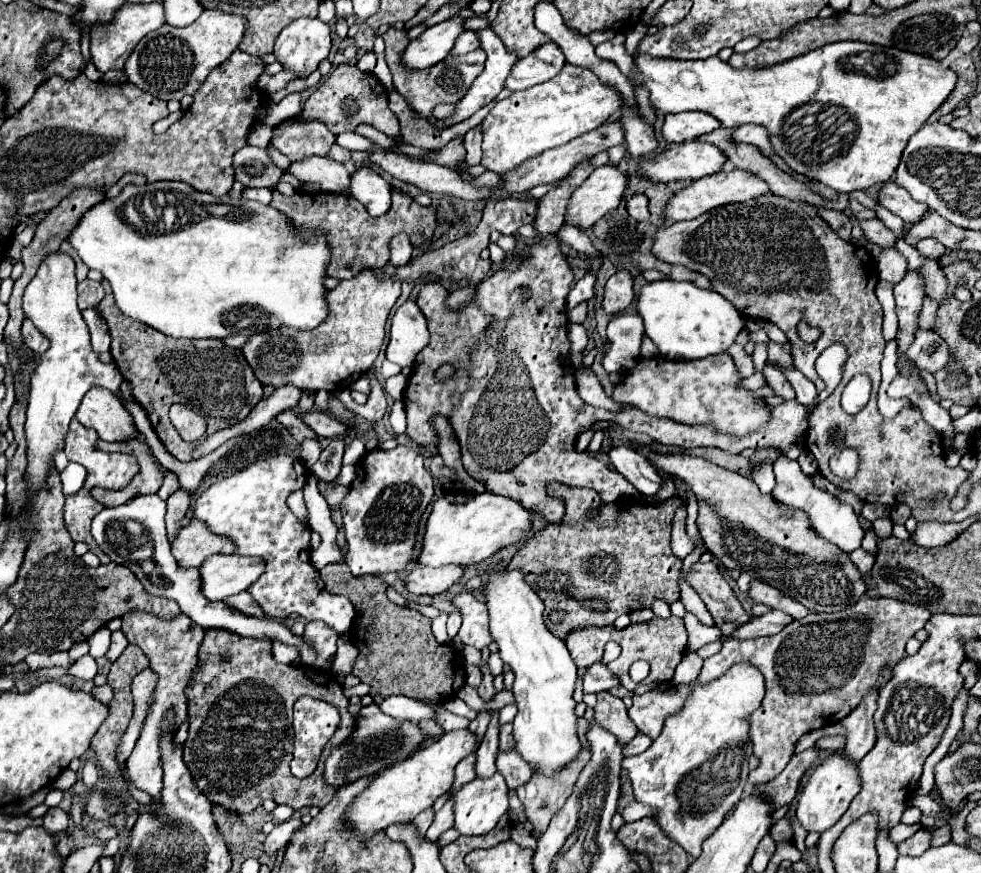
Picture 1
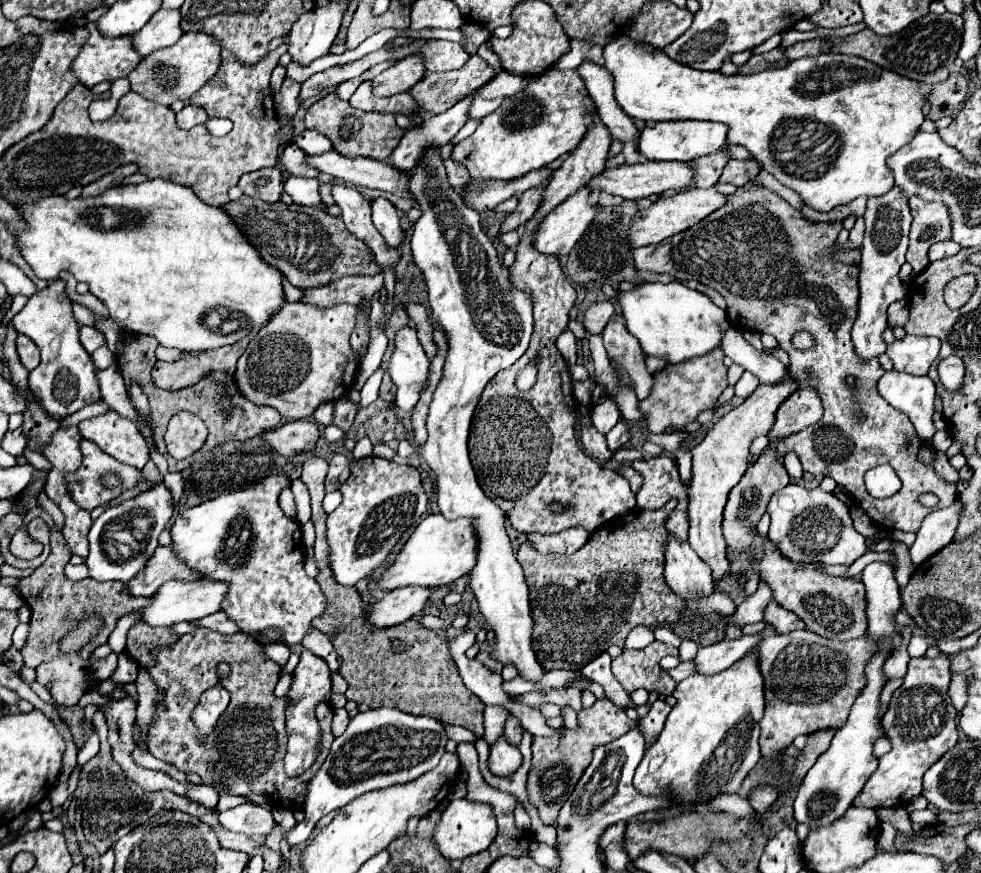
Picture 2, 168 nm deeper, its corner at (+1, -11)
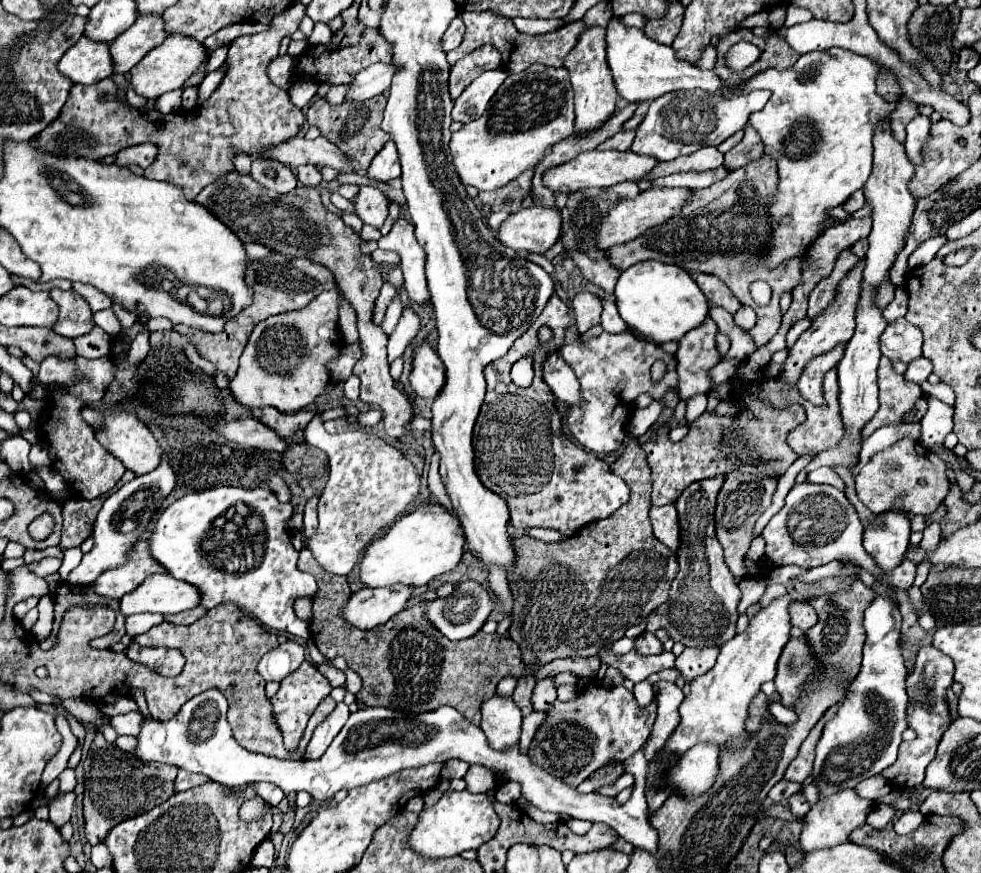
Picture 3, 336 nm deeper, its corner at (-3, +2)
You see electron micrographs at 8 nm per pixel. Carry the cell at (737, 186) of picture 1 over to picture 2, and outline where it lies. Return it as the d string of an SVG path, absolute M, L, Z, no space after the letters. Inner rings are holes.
M708 187L708 189L688 189L688 191L680 191L672 197L660 197L656 199L648 209L642 209L630 227L630 243L632 247L642 247L642 245L652 245L652 243L660 243L666 237L672 237L674 233L682 233L688 227L692 227L694 223L698 223L700 219L704 219L706 215L714 213L718 207L724 207L728 195L718 193L716 187Z

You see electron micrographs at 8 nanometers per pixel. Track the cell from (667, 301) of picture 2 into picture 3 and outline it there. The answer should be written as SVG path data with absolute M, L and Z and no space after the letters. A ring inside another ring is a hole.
M638 262L624 270L614 288L616 306L628 330L638 338L664 344L680 340L688 330L700 326L708 316L708 298L702 294L690 274L664 262Z

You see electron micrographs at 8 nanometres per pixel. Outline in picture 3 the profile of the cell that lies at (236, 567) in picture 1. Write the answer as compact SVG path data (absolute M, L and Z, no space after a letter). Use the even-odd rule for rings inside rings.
M152 574L120 600L120 612L124 616L138 612L178 614L198 604L200 594L188 582L180 582L170 574Z

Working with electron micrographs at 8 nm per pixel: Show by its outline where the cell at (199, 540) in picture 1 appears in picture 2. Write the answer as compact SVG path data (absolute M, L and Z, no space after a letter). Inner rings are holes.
M158 547L152 555L152 559L146 563L144 571L140 571L128 585L130 593L136 597L150 597L154 595L154 591L158 591L158 587L162 587L162 583L170 581L170 579L196 579L198 573L190 571L190 567L186 567L186 563L182 563L178 559L178 555L174 555L174 547Z

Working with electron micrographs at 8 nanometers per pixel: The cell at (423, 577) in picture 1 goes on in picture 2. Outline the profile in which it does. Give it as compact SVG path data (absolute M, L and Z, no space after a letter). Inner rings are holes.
M402 587L402 589L394 589L390 593L386 593L382 597L382 601L378 601L370 611L368 611L368 621L374 627L392 627L392 625L400 625L412 617L416 617L426 601L432 597L436 589L428 589L428 587Z

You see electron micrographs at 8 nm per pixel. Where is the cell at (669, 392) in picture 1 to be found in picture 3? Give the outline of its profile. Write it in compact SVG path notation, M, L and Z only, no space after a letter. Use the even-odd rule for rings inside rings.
M706 318L702 326L688 330L680 338L680 348L676 352L678 360L678 394L688 400L696 394L708 394L712 382L708 370L720 362L720 352L716 350L718 326Z

